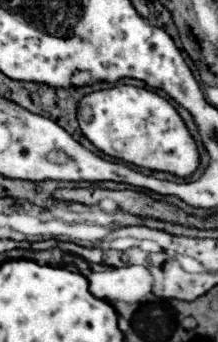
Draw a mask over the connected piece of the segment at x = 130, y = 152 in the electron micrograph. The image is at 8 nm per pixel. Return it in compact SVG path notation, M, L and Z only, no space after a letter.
M115 86L83 96L77 112L81 132L111 158L189 178L199 168L199 150L179 112L155 92L137 86Z

